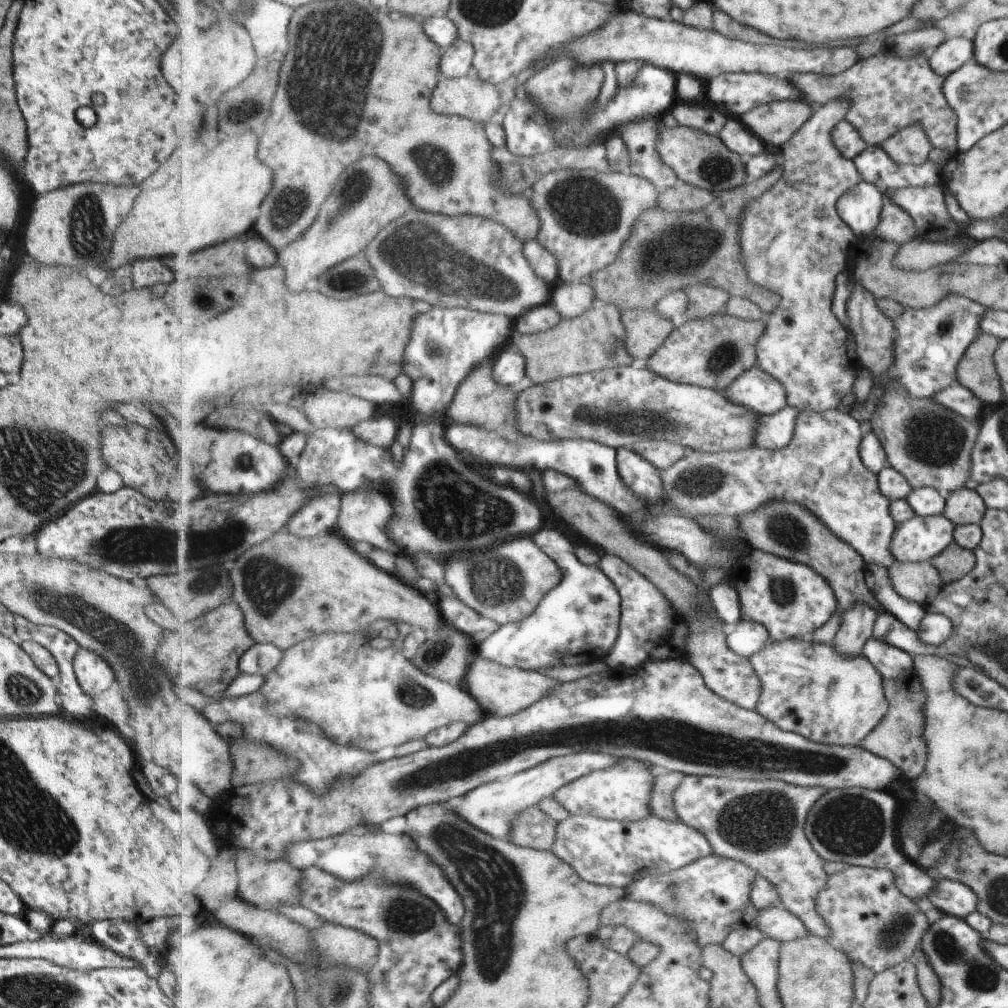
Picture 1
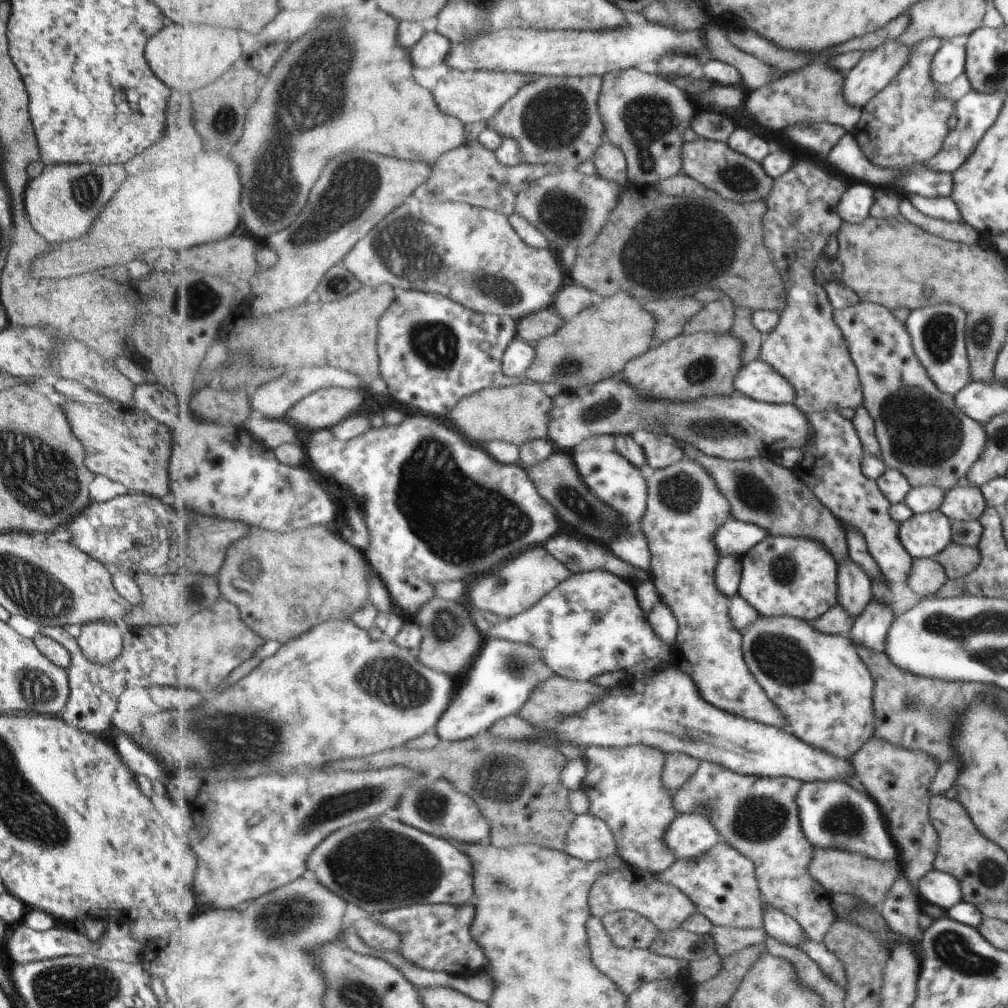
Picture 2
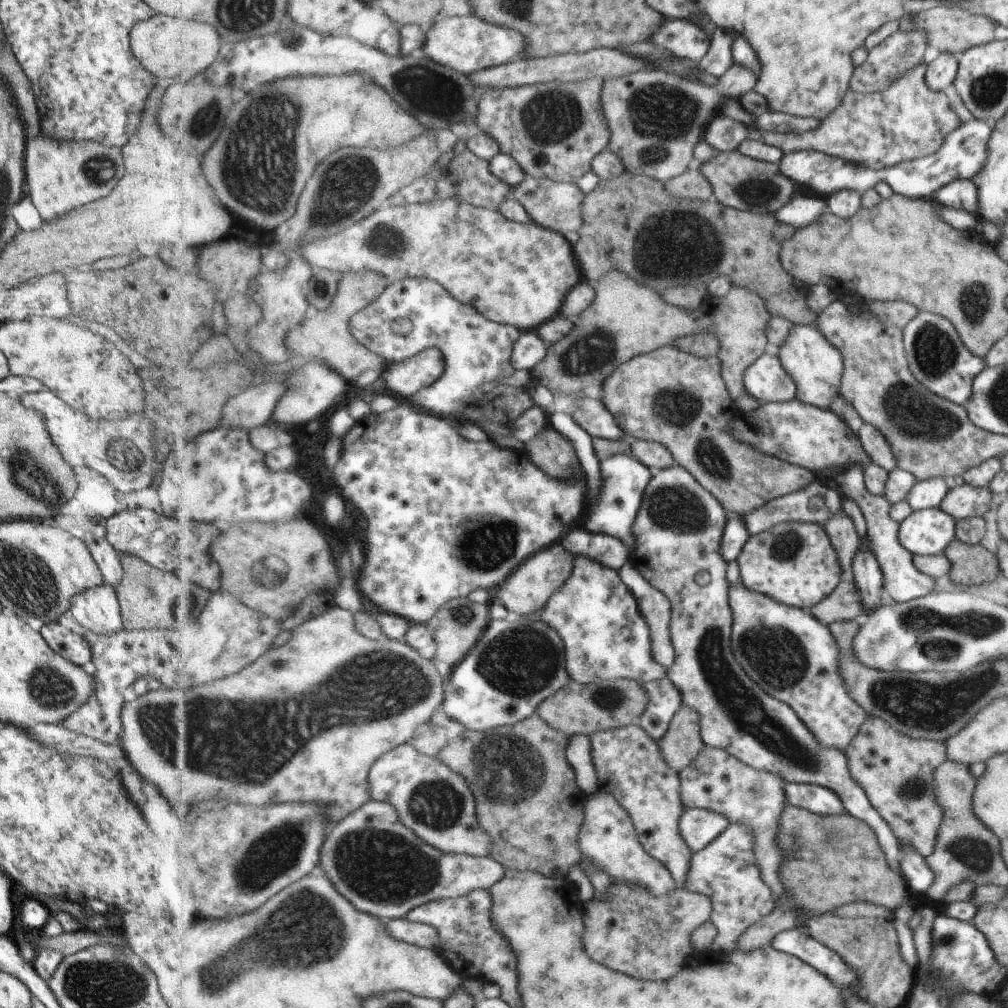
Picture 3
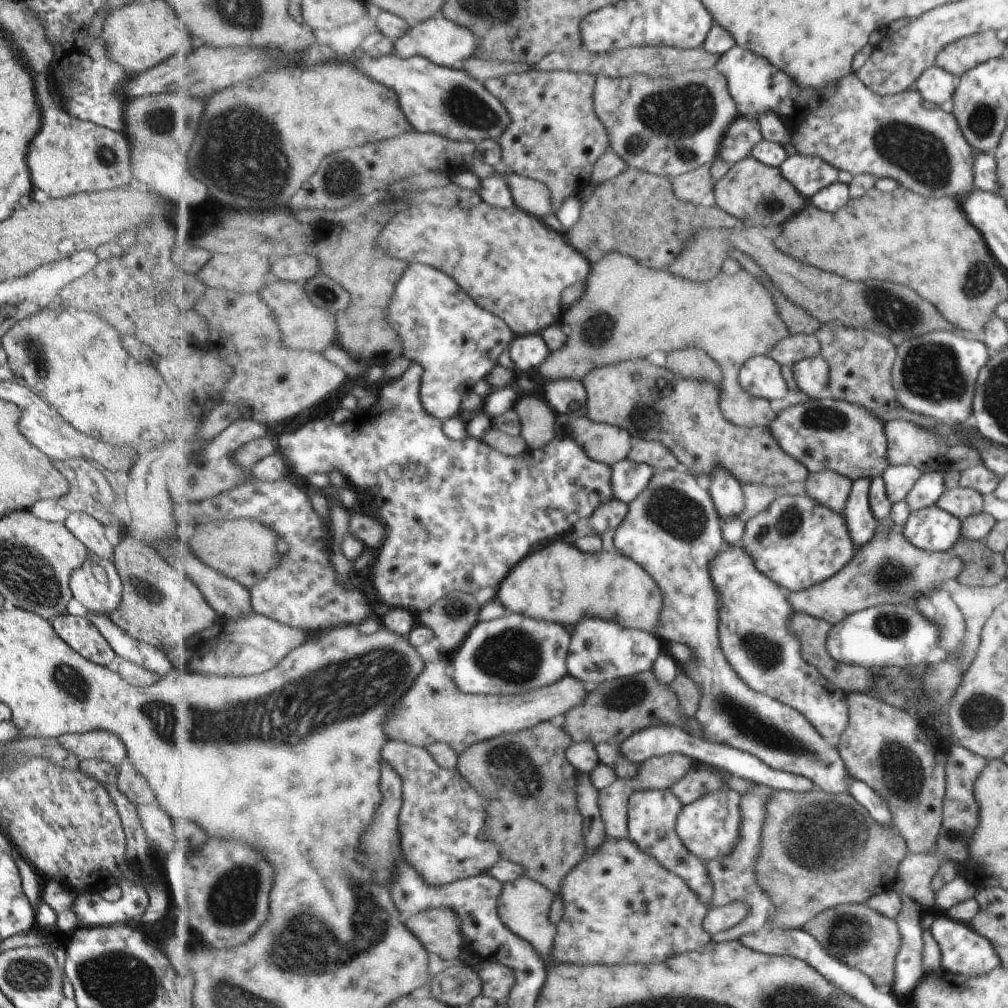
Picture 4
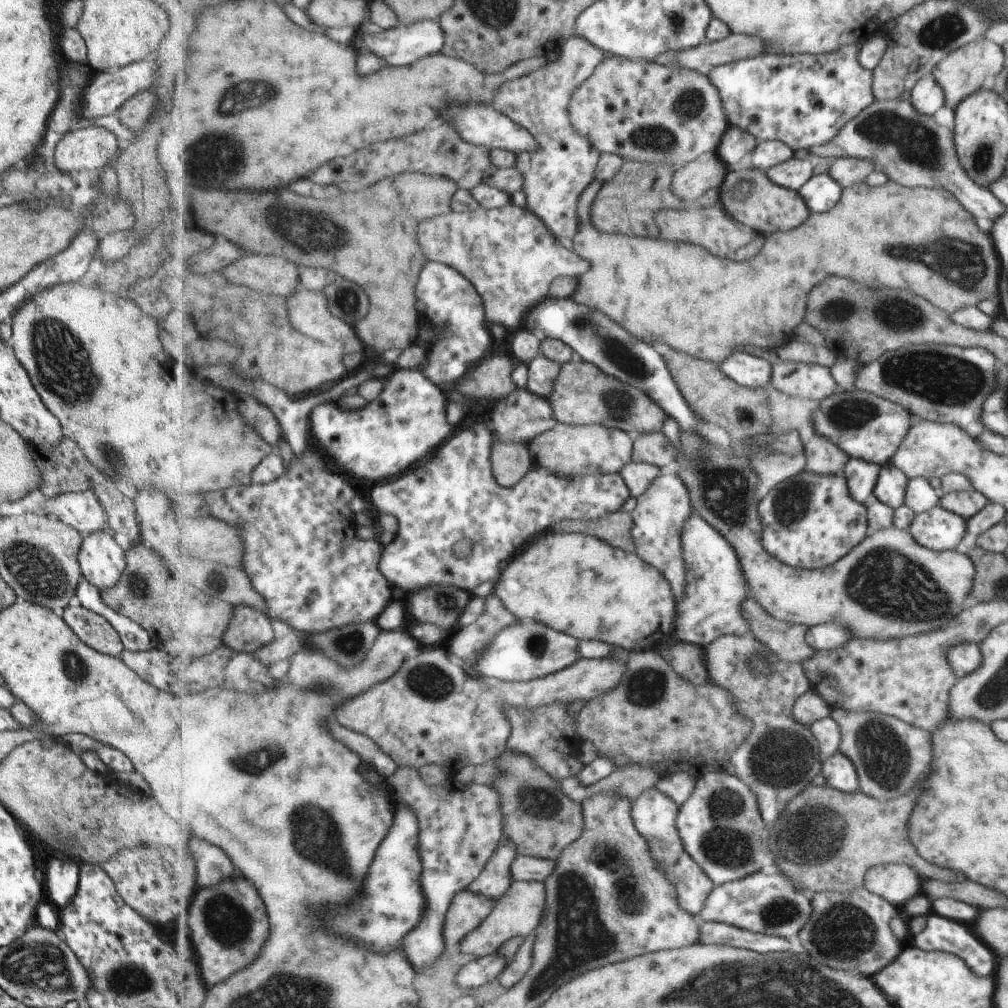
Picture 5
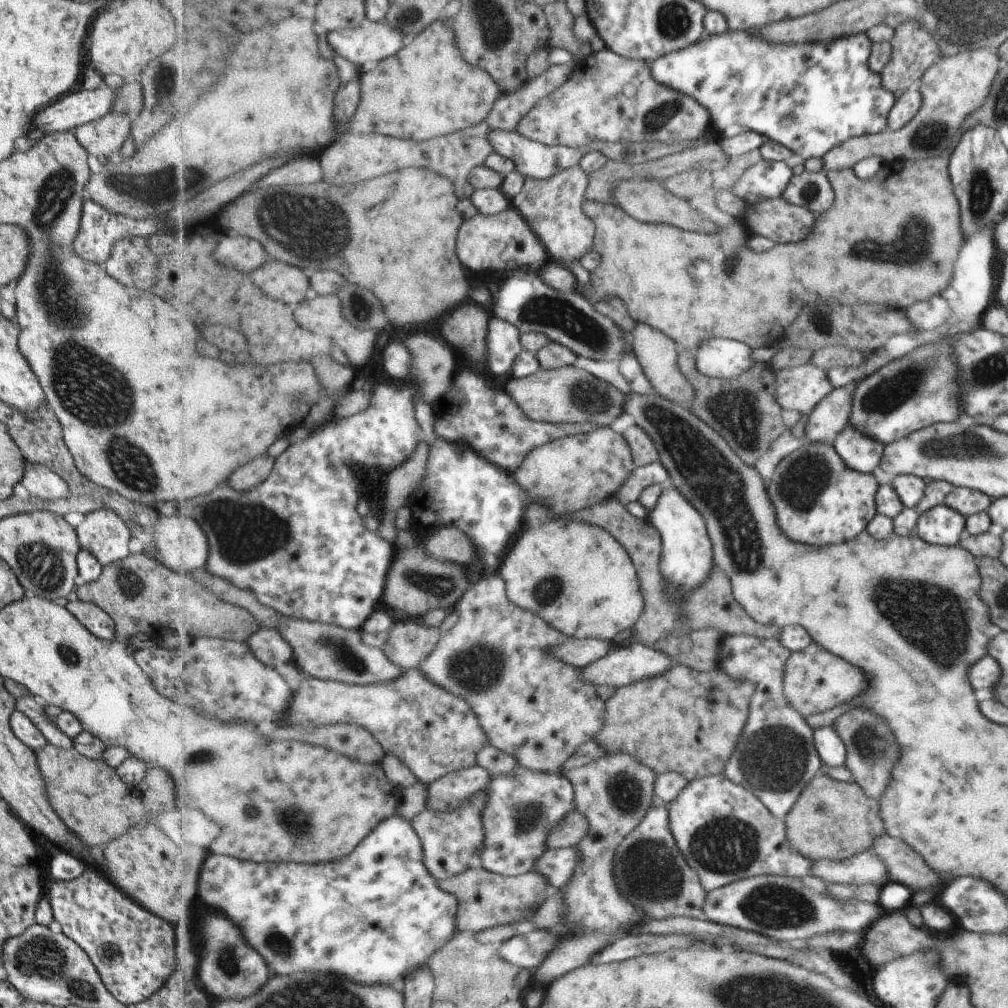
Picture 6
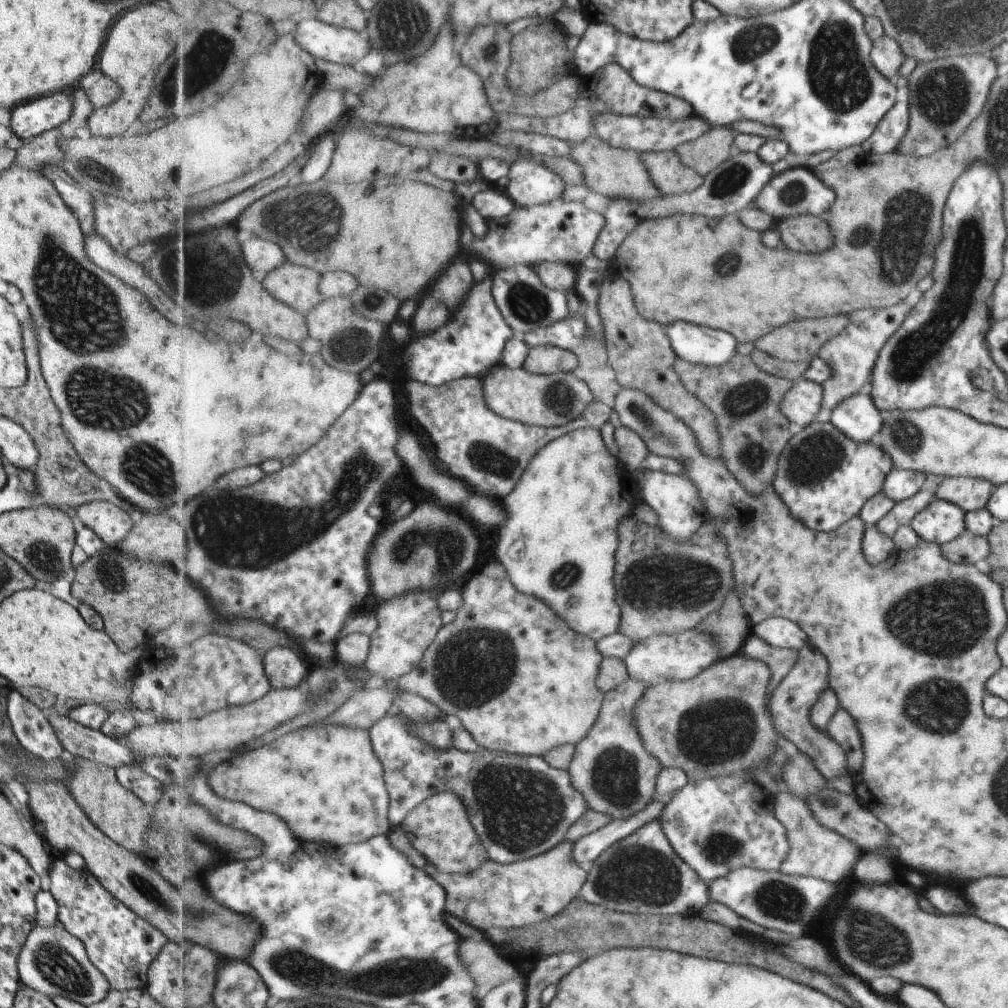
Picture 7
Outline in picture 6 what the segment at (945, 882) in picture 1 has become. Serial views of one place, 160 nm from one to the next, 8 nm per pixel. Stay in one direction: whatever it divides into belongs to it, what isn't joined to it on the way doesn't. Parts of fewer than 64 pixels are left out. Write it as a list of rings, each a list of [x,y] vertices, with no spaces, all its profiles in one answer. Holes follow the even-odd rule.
[[[835,724],[813,730],[816,749],[822,762],[833,768],[844,765],[846,750]]]

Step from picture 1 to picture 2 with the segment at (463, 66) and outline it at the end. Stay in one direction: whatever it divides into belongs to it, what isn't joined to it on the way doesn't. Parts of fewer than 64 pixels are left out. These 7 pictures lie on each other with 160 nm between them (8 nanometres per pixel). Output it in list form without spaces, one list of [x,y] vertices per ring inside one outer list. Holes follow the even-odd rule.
[[[437,30],[427,31],[427,34],[412,46],[411,60],[415,66],[421,68],[431,69],[442,64],[447,65],[453,43],[453,38],[446,37]]]

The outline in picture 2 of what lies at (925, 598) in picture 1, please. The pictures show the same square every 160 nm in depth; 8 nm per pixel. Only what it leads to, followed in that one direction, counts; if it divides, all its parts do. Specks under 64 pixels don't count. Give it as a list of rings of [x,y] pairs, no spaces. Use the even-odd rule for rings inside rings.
[[[912,558],[912,567],[905,583],[907,587],[921,598],[929,598],[945,584],[947,577],[944,568],[935,558]]]

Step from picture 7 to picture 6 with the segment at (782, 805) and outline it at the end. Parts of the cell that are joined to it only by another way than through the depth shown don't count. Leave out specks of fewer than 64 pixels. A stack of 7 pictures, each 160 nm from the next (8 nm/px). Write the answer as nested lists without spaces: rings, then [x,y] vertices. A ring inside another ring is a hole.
[[[871,850],[847,857],[847,860],[817,860],[812,862],[812,872],[829,883],[857,886],[867,881],[882,888],[890,880],[887,869]]]

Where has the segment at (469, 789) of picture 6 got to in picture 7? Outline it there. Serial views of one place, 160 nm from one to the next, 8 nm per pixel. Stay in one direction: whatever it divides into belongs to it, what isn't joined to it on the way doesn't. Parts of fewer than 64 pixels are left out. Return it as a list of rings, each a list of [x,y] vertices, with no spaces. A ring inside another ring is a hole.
[[[435,793],[420,802],[400,824],[412,846],[439,871],[469,874],[490,860],[488,848],[471,822],[468,807],[455,793]]]

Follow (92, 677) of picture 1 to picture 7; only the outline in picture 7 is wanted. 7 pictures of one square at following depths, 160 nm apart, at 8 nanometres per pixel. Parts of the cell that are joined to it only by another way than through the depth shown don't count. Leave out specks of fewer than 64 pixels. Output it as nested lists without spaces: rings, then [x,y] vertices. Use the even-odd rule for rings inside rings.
[[[107,501],[83,503],[71,514],[76,521],[91,528],[109,548],[116,546],[135,520],[133,514]]]

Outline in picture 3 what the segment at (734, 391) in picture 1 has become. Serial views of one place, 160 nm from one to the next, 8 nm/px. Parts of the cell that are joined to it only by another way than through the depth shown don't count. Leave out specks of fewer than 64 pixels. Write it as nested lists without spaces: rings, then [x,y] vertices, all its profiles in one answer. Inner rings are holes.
[[[777,351],[761,355],[745,373],[745,386],[757,400],[766,403],[787,403],[796,398],[796,381],[785,370]]]

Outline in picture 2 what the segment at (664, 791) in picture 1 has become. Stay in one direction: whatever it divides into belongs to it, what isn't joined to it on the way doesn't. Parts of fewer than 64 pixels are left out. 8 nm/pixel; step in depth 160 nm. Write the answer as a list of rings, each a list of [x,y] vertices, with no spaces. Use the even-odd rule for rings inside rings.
[[[671,752],[666,754],[666,765],[664,766],[664,784],[665,788],[671,792],[671,798],[675,798],[677,792],[681,790],[681,786],[685,782],[689,782],[689,778],[699,770],[702,762],[689,756],[689,754],[677,754]]]

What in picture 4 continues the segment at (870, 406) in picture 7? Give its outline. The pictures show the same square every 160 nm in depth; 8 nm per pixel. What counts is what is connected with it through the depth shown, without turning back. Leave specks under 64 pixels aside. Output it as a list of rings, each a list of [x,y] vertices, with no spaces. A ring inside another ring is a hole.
[[[867,477],[852,480],[847,502],[842,510],[855,548],[865,544],[873,536],[877,526],[868,505],[869,485],[870,480]]]

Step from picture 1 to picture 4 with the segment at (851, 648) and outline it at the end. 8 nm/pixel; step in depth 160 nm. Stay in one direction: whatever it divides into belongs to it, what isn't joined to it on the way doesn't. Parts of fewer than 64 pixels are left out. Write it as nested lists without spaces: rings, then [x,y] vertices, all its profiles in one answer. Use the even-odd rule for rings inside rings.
[[[834,470],[811,471],[805,480],[805,489],[818,503],[841,511],[847,502],[851,487],[849,477]]]

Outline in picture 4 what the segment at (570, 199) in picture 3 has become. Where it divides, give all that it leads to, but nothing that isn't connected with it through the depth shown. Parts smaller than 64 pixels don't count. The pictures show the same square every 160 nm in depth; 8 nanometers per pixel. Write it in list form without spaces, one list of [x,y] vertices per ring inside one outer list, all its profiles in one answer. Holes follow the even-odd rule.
[[[507,172],[506,181],[516,202],[525,212],[536,217],[552,213],[555,215],[550,200],[550,190],[545,184],[531,177],[524,177],[517,173]]]

